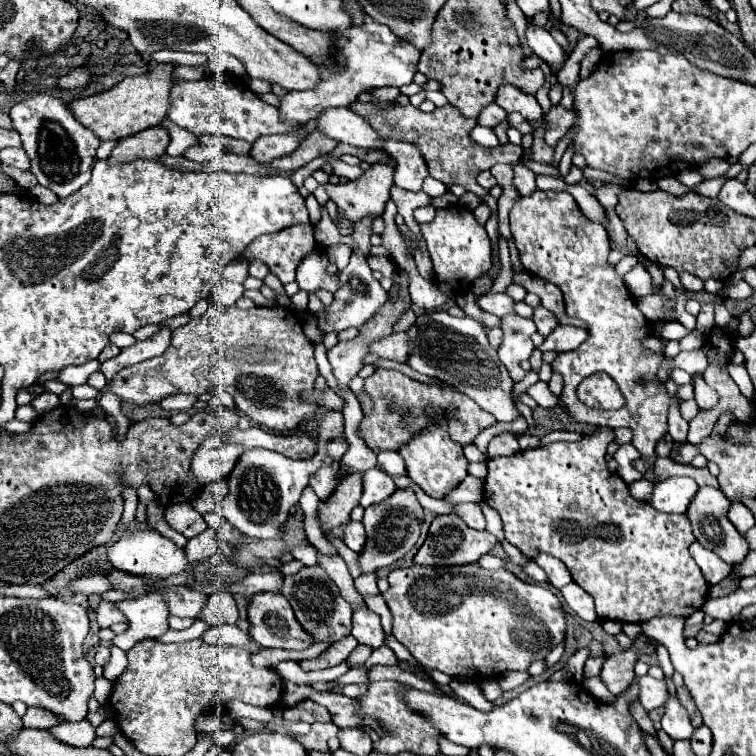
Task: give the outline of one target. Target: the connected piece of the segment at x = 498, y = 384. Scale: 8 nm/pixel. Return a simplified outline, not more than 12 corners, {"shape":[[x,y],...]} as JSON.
{"shape":[[433,311],[407,365],[451,383],[497,421],[519,415],[485,329]]}

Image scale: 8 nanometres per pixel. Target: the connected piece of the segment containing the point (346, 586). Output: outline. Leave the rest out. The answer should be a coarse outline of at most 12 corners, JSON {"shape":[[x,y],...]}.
{"shape":[[317,551],[319,565],[337,583],[339,593],[361,607],[363,597],[355,591],[341,555]]}

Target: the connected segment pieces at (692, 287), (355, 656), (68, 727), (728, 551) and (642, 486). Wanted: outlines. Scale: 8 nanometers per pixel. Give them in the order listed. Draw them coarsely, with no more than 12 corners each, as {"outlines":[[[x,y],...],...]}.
{"outlines":[[[679,273],[687,291],[703,291],[703,281],[691,273]],[[357,645],[349,655],[349,665],[363,665],[369,655],[371,647]],[[87,719],[59,723],[51,733],[73,747],[89,747],[97,737]],[[699,487],[687,517],[695,539],[729,565],[749,553],[721,489]],[[647,479],[633,481],[629,493],[639,501],[647,501],[653,483]]]}

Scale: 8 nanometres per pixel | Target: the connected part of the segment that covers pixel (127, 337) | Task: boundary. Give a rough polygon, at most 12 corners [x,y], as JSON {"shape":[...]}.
{"shape":[[115,332],[110,342],[120,349],[136,340],[132,334]]}

